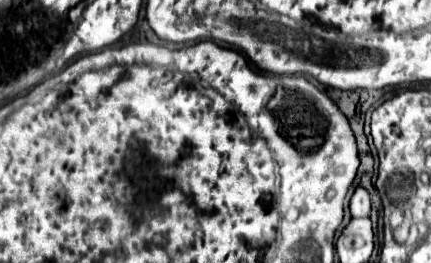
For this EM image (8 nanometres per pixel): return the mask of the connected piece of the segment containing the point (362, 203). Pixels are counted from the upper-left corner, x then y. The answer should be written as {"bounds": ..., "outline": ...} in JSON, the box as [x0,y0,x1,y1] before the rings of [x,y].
{"bounds":[350,187,370,217],"outline":[[[358,187],[350,199],[352,217],[370,217],[370,195],[366,189]]]}

